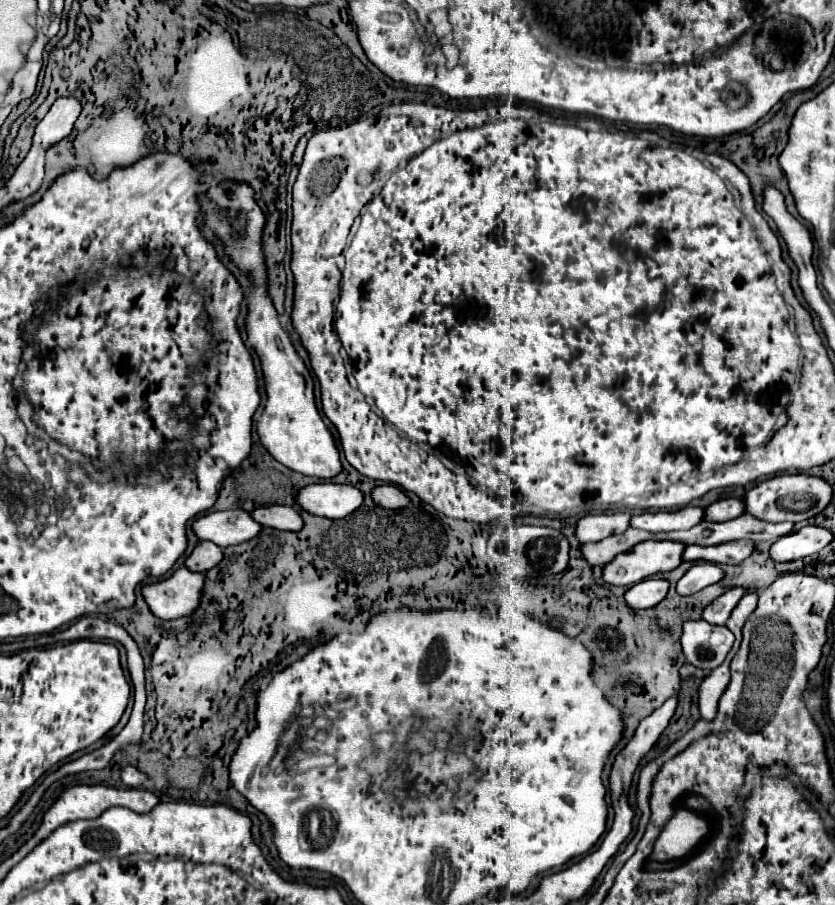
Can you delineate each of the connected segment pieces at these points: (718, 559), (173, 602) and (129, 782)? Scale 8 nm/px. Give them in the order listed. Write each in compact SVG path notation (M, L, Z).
M726 542L722 546L686 546L682 558L690 562L712 562L712 564L740 564L754 550L752 542Z
M178 568L170 578L144 584L142 596L150 612L162 620L174 620L192 614L198 608L198 596L202 590L202 574Z
M122 766L120 768L120 780L122 780L122 784L124 786L130 786L130 788L140 788L146 780L148 780L148 776L146 774L142 774L140 770L136 770L134 766Z

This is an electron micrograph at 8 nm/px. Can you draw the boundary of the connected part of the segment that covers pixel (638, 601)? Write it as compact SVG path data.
M650 578L650 580L642 580L642 582L634 584L624 594L624 600L634 610L638 610L638 608L652 608L660 600L666 598L666 592L668 592L668 582L666 580Z

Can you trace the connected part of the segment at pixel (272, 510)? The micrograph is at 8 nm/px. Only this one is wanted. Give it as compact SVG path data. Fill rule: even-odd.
M278 504L262 506L254 508L250 516L262 526L270 526L276 530L290 530L290 532L302 530L302 518L292 506L278 506Z

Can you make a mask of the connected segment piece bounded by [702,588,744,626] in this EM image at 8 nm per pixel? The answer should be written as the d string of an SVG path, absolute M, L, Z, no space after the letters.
M730 588L726 594L718 596L710 606L706 606L702 618L716 626L726 624L726 618L730 616L730 612L734 610L734 606L740 602L742 596L744 596L744 588Z

